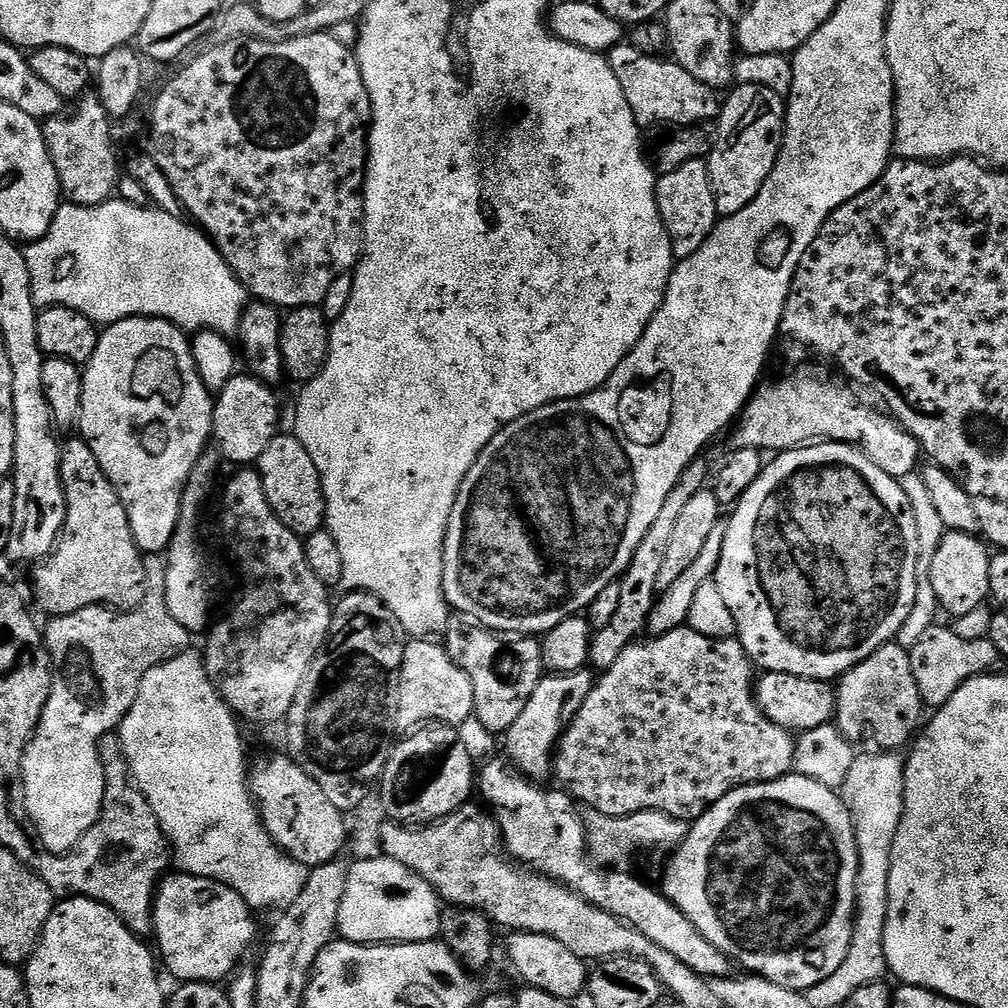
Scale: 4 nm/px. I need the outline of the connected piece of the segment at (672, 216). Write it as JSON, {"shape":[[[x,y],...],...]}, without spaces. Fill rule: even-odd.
{"shape":[[[707,159],[682,162],[676,170],[660,172],[656,182],[656,205],[672,243],[673,257],[681,261],[698,251],[718,223]]]}

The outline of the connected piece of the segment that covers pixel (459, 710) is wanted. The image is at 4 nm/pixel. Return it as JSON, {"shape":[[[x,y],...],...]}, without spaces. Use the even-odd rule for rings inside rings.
{"shape":[[[412,638],[404,646],[394,704],[400,707],[401,722],[412,724],[408,726],[425,722],[459,726],[473,715],[474,686],[470,686],[467,672],[452,661],[443,643],[432,638]]]}

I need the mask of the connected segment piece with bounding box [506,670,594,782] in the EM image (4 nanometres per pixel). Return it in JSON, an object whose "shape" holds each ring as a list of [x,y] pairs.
{"shape":[[[579,670],[541,675],[540,681],[528,695],[528,701],[522,706],[522,712],[518,714],[518,718],[514,718],[506,733],[509,756],[507,759],[521,776],[533,782],[544,782],[540,780],[553,775],[554,749],[559,744],[560,737],[564,735],[569,721],[576,715],[576,711],[592,689],[594,676],[591,674],[593,675],[591,671]]]}

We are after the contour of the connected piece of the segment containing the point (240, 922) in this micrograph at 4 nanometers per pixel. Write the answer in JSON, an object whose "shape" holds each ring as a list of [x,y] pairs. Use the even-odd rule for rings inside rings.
{"shape":[[[171,874],[165,875],[163,877],[163,879],[161,879],[160,882],[156,885],[156,891],[152,897],[152,931],[151,931],[151,935],[153,937],[156,936],[156,948],[157,949],[155,948],[155,951],[158,953],[158,956],[159,956],[158,951],[160,951],[160,956],[162,959],[164,959],[164,964],[166,967],[168,967],[169,974],[172,976],[177,976],[177,978],[178,978],[177,981],[180,981],[180,982],[220,982],[220,979],[222,979],[223,976],[225,976],[225,978],[231,977],[233,975],[234,969],[237,967],[237,964],[238,964],[238,961],[236,961],[236,959],[238,959],[239,956],[242,955],[243,952],[247,950],[248,943],[251,942],[252,935],[254,935],[256,932],[256,926],[252,922],[252,916],[254,916],[253,909],[248,907],[248,903],[246,903],[246,901],[244,901],[243,898],[240,895],[238,895],[235,890],[226,886],[225,884],[219,884],[218,882],[214,882],[213,880],[207,880],[206,878],[202,878],[201,876],[189,876],[187,874],[175,874],[175,875],[176,876],[171,876]]]}

